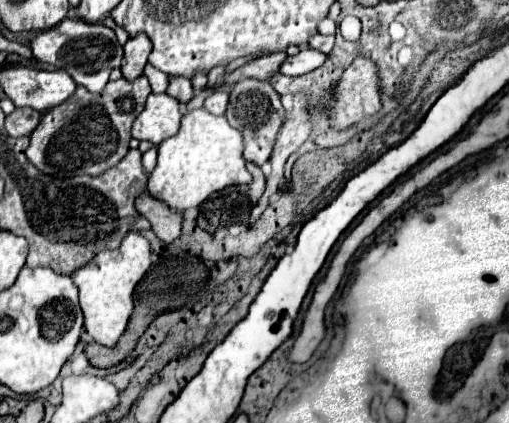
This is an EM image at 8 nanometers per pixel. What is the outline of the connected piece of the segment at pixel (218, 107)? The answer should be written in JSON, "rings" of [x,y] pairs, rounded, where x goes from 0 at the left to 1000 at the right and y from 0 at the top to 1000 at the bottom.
{"rings":[[[418,215],[407,234],[403,234],[403,258],[418,272],[438,272],[450,243],[450,220],[446,215]]]}

